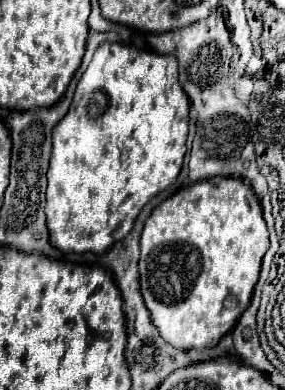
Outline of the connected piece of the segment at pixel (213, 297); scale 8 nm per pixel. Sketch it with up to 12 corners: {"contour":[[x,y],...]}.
{"contour":[[241,178],[159,204],[139,282],[163,340],[217,346],[269,232]]}

